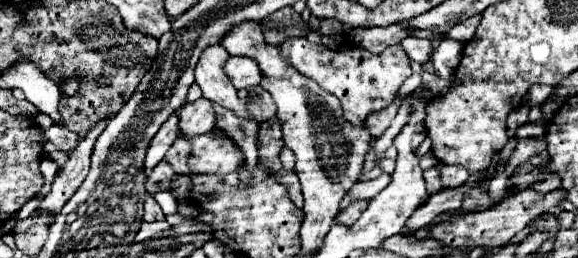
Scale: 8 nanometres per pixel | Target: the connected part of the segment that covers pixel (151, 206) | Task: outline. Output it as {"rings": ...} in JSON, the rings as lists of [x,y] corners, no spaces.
{"rings":[[[147,197],[147,201],[145,201],[145,215],[143,215],[143,221],[147,221],[147,223],[165,221],[163,211],[161,211],[161,207],[157,205],[157,201],[155,201],[153,197]]]}

